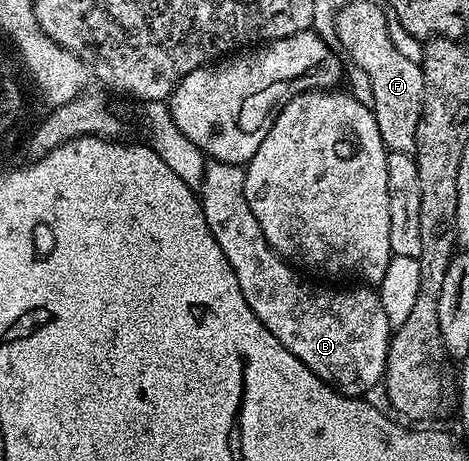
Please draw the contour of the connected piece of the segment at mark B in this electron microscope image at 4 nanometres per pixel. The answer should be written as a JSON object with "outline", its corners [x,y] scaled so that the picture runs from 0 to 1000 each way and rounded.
{"outline":[[[456,347],[439,354],[437,375],[424,406],[429,453],[441,473],[441,490],[450,490],[450,508],[458,508],[458,525],[467,525],[467,542],[493,568],[493,586],[501,603],[510,603],[510,629],[518,629],[518,646],[527,646],[527,664],[595,733],[638,785],[655,803],[663,803],[689,829],[716,842],[729,859],[776,861],[795,839],[814,831],[825,785],[825,759],[834,705],[825,698],[825,681],[817,681],[810,640],[793,623],[770,625],[699,625],[693,616],[665,616],[648,607],[644,592],[614,564],[606,564],[574,527],[565,523],[552,482],[544,482],[544,464],[535,464],[535,447],[527,447],[522,427],[522,369],[512,356],[486,356]]]}

